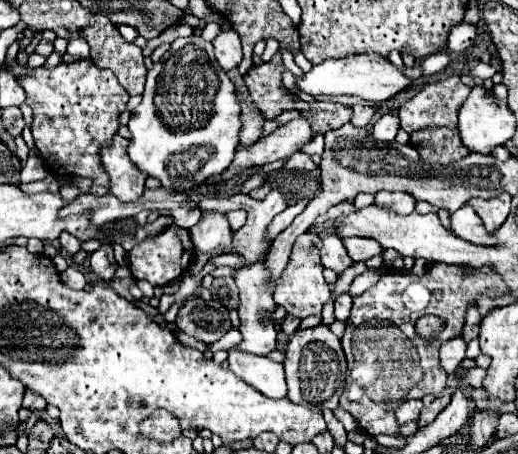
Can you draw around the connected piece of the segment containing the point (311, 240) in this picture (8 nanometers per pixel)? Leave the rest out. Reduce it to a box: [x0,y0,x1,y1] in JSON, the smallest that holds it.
[273,235,331,319]

